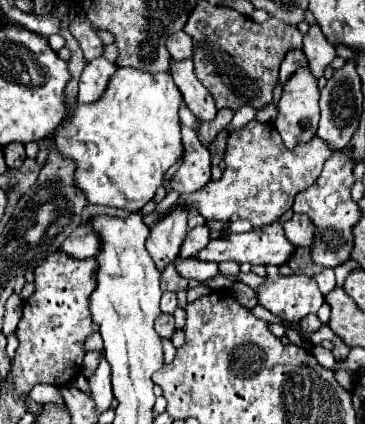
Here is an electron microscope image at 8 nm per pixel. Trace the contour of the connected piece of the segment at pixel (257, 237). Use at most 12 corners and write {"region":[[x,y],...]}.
{"region":[[278,221],[212,239],[196,259],[284,265],[296,247]]}

